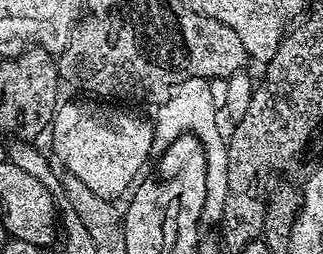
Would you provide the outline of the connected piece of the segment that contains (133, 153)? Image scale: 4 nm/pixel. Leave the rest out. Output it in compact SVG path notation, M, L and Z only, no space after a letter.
M63 100L54 112L48 130L48 138L54 144L53 156L62 160L61 168L65 172L76 175L96 195L118 199L139 180L146 160L155 152L152 134L146 130L145 123L136 120L136 115L116 113L114 106L105 101L82 100Z

